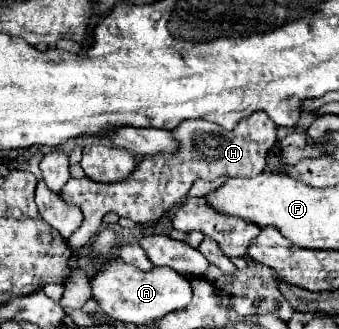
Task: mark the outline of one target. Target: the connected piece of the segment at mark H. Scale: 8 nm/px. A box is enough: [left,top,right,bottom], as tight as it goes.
[58,112,278,272]

